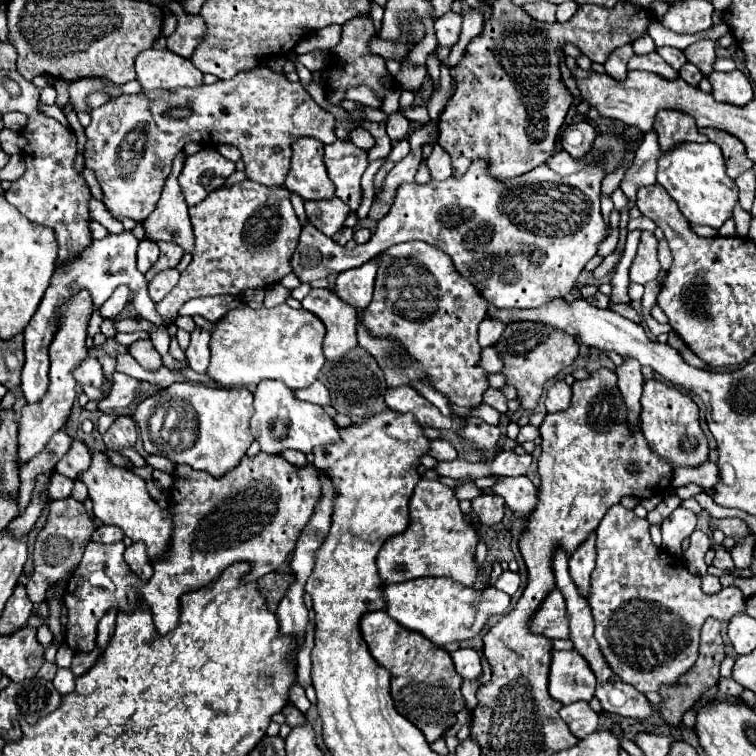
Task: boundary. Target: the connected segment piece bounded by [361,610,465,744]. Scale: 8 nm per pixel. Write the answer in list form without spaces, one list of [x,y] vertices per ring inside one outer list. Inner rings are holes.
[[[367,612],[361,618],[361,634],[369,646],[371,656],[391,672],[391,698],[401,716],[413,722],[431,744],[455,722],[455,714],[463,710],[465,702],[461,696],[461,676],[453,668],[449,652],[425,640],[419,632],[401,628],[387,612]]]

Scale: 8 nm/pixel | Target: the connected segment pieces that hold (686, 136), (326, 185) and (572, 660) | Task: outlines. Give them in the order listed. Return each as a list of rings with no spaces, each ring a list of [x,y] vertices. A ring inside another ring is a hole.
[[[677,110],[657,112],[653,130],[659,136],[661,150],[673,148],[679,142],[707,142],[707,136],[697,130],[695,120],[689,114]]]
[[[303,136],[293,142],[291,170],[285,188],[303,196],[303,200],[325,200],[333,196],[333,182],[323,164],[323,144]]]
[[[551,652],[549,670],[549,694],[561,704],[573,704],[577,700],[591,700],[595,692],[595,674],[585,664],[585,658],[575,652]]]

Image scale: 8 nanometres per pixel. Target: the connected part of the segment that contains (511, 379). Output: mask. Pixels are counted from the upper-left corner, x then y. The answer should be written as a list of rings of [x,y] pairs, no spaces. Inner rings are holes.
[[[511,324],[497,340],[495,350],[503,360],[501,376],[505,376],[507,386],[517,390],[515,400],[519,400],[523,410],[535,412],[545,384],[555,378],[561,368],[573,364],[579,352],[579,344],[573,340],[573,336],[561,336],[559,332],[553,332],[553,328],[545,328],[545,324]]]

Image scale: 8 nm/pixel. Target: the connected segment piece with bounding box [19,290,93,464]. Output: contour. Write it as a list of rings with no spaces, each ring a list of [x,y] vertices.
[[[79,290],[69,302],[65,302],[59,308],[59,320],[57,320],[57,330],[53,334],[51,346],[49,346],[49,358],[51,358],[51,370],[49,370],[49,392],[43,396],[37,404],[27,404],[23,408],[21,424],[19,424],[19,464],[31,460],[35,454],[39,454],[49,438],[63,428],[63,424],[71,416],[73,402],[77,398],[75,390],[75,380],[73,380],[73,368],[87,358],[87,348],[85,348],[85,338],[87,338],[87,326],[89,318],[93,314],[93,302],[89,290]]]

